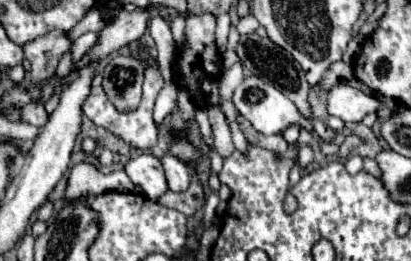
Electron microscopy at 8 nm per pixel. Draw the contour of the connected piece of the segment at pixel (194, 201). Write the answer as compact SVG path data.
M194 176L194 178L192 178L192 184L190 184L190 188L188 188L186 192L176 194L176 192L170 192L170 190L168 190L166 194L162 194L162 196L158 198L158 204L166 206L166 208L174 208L174 210L190 216L190 214L194 214L198 208L202 208L202 204L204 204L204 190L202 190L198 178Z

